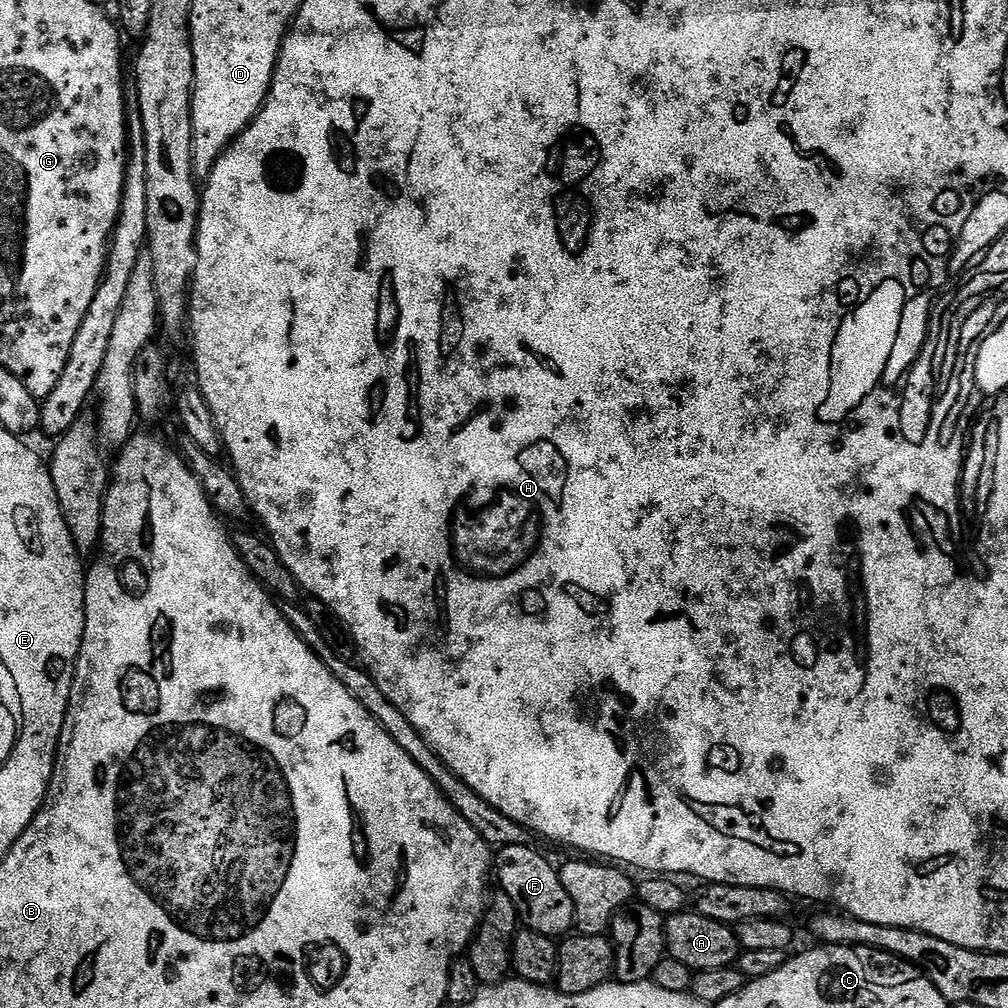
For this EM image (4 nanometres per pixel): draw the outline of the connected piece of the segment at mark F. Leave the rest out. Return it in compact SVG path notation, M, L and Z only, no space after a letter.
M529 843L522 844L508 844L503 845L498 852L496 858L496 875L500 880L500 884L505 892L505 897L512 900L516 906L519 915L526 916L529 924L527 924L533 931L536 931L541 936L550 936L553 938L560 938L560 935L569 935L574 922L577 923L578 911L576 908L576 901L565 888L559 874L559 869L540 852L530 847Z

